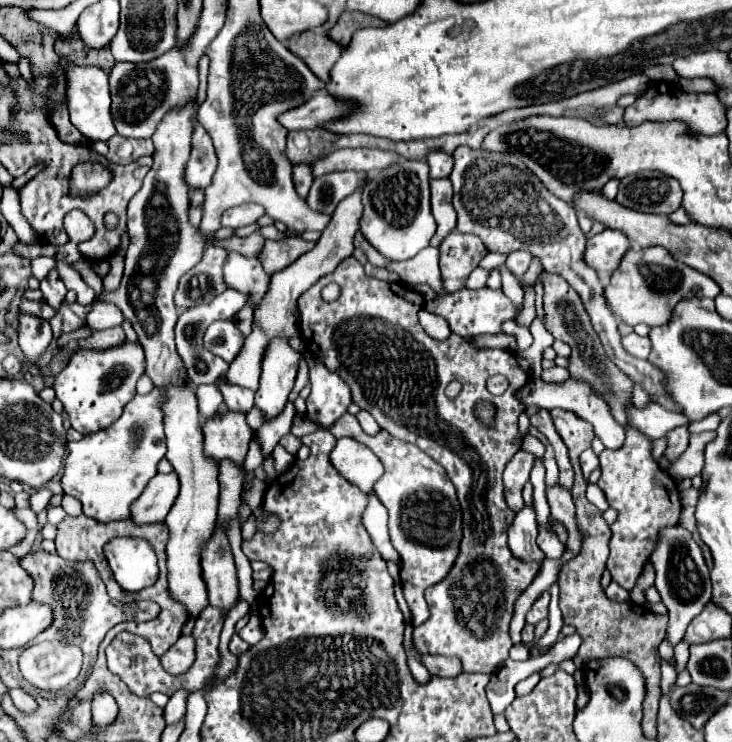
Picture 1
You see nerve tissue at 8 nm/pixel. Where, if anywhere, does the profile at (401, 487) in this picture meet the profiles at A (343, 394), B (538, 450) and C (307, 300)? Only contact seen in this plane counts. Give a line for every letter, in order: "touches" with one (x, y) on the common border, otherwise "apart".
A: touches (337, 419)
B: apart
C: touches (459, 507)

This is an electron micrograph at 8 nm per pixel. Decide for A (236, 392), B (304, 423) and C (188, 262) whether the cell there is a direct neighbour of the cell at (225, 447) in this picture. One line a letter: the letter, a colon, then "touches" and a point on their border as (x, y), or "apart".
A: touches (234, 410)
B: apart
C: touches (203, 444)

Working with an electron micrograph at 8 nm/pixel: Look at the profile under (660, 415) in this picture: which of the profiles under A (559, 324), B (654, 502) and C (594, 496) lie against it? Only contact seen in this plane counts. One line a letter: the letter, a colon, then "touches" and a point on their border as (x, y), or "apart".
A: touches (628, 415)
B: touches (641, 432)
C: apart

